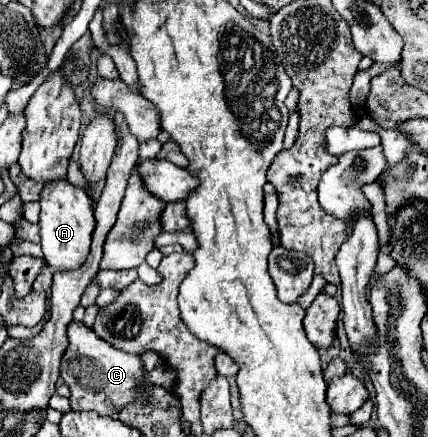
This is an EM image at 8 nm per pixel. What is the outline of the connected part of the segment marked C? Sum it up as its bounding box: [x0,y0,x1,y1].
[60,320,144,416]

